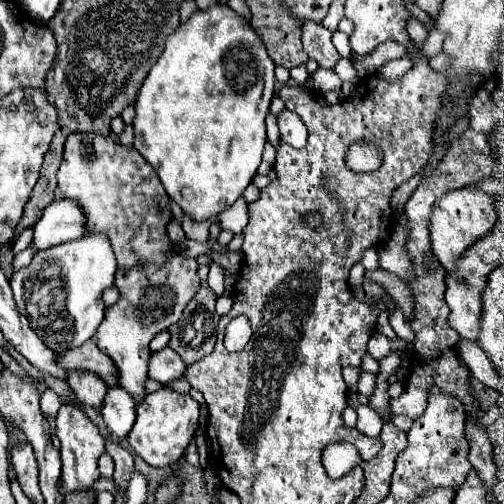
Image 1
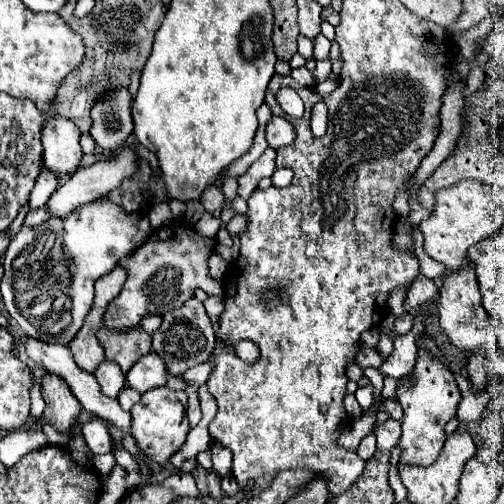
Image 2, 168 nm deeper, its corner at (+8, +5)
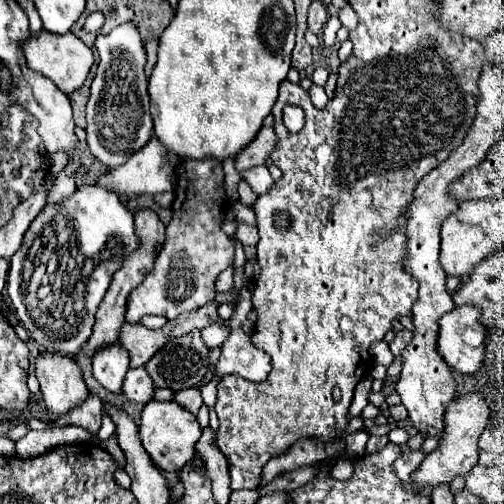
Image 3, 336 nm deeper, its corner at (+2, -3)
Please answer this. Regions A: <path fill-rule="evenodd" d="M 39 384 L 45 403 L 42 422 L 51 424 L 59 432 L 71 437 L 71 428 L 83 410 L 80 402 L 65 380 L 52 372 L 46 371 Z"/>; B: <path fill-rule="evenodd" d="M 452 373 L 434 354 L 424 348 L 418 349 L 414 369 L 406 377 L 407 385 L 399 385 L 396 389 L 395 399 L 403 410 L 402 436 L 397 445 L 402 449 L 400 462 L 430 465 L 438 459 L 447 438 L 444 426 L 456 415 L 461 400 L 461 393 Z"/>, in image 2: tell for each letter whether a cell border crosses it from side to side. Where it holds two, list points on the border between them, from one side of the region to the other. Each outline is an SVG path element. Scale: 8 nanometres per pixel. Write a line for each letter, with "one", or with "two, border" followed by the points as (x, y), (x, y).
A: one
B: one

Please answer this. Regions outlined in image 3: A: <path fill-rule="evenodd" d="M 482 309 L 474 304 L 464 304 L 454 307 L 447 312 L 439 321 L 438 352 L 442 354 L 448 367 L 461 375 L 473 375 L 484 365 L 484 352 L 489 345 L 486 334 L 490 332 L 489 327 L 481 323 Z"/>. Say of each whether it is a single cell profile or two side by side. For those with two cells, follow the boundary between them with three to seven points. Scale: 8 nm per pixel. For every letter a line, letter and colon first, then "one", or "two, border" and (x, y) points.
A: one

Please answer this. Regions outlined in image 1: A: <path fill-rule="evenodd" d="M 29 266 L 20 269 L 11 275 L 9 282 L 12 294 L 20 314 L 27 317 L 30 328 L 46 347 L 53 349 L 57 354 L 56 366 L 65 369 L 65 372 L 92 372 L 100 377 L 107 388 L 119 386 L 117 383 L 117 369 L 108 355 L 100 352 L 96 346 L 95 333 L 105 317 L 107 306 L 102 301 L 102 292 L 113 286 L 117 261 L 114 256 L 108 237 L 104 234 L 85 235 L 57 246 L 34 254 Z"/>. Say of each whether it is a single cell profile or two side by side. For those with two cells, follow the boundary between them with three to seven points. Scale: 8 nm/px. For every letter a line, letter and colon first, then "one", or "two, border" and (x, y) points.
A: two, border (94, 338), (89, 339), (78, 347), (68, 348), (62, 353), (57, 354)

